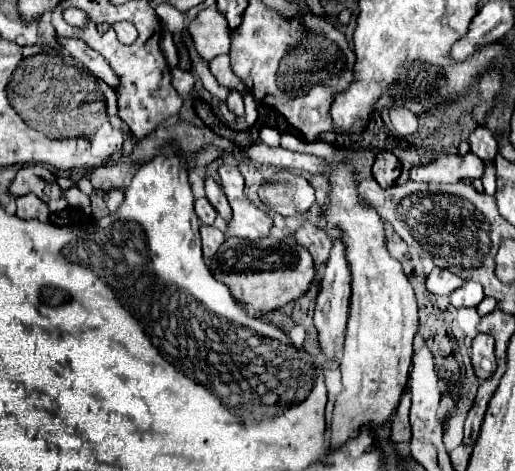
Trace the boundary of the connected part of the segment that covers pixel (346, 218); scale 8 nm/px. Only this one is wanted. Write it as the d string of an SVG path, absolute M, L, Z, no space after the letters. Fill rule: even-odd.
M334 164L328 174L328 182L332 186L330 192L330 208L326 210L328 220L328 234L330 238L336 238L336 230L342 230L342 238L346 240L346 256L352 268L352 298L350 298L350 316L348 316L348 332L346 332L346 344L344 344L344 356L340 360L342 370L342 392L336 398L334 416L332 416L332 446L340 446L352 436L358 434L358 430L366 424L380 426L388 422L400 402L402 388L408 380L410 364L412 364L412 340L418 332L418 308L414 290L408 282L408 278L402 272L402 266L398 260L394 260L384 242L384 224L376 210L370 206L364 206L358 202L352 164Z

